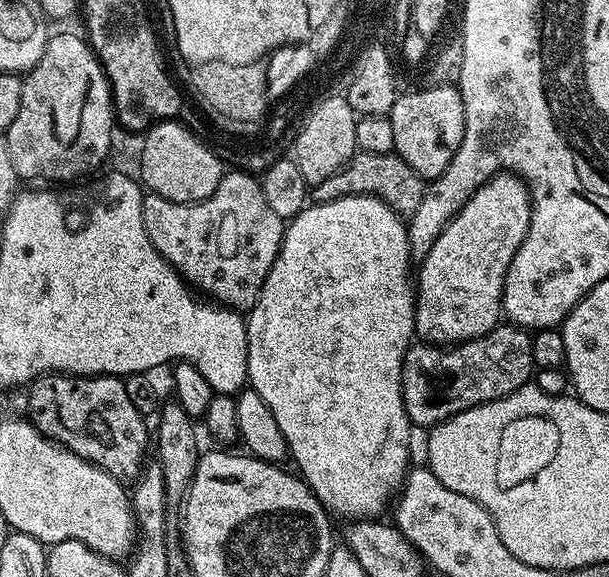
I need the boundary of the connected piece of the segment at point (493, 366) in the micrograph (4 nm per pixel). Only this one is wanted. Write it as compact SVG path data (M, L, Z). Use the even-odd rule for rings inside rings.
M499 325L483 337L456 345L417 341L405 350L403 357L403 405L414 428L428 429L475 405L515 393L534 375L533 335L523 327Z

